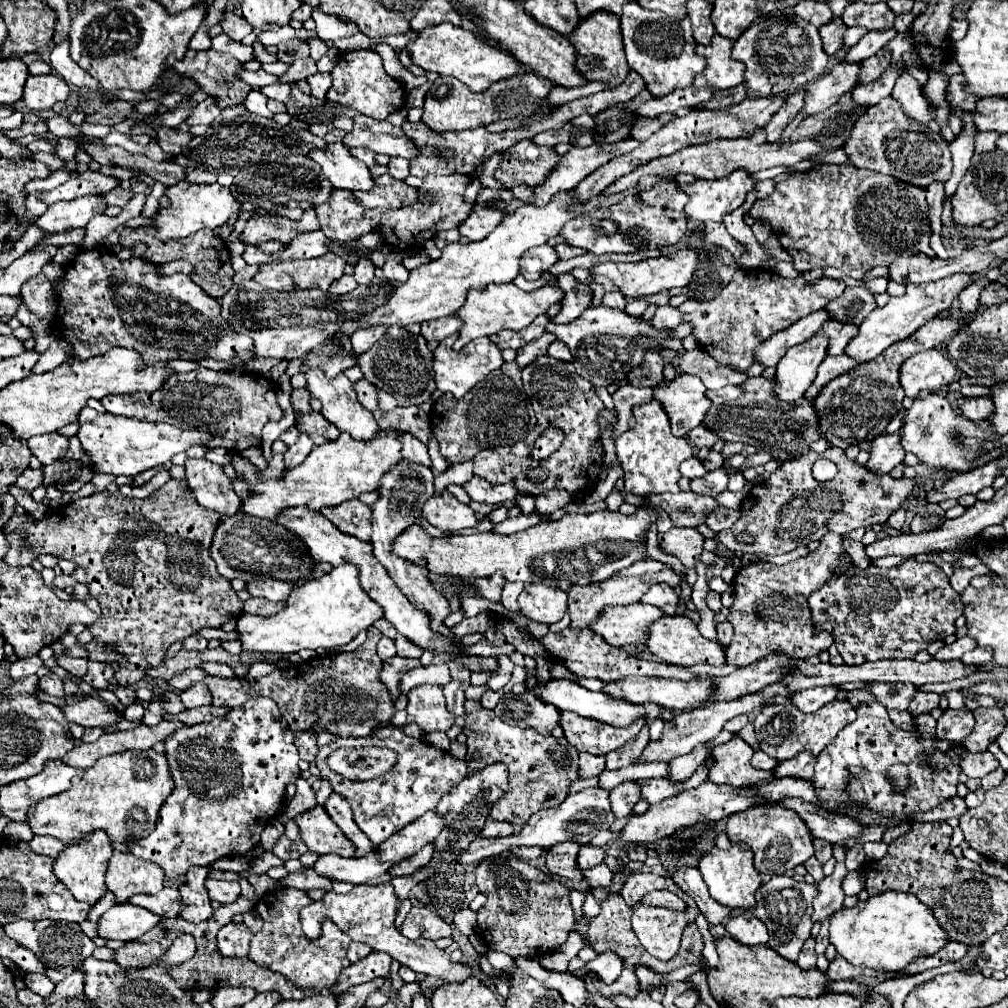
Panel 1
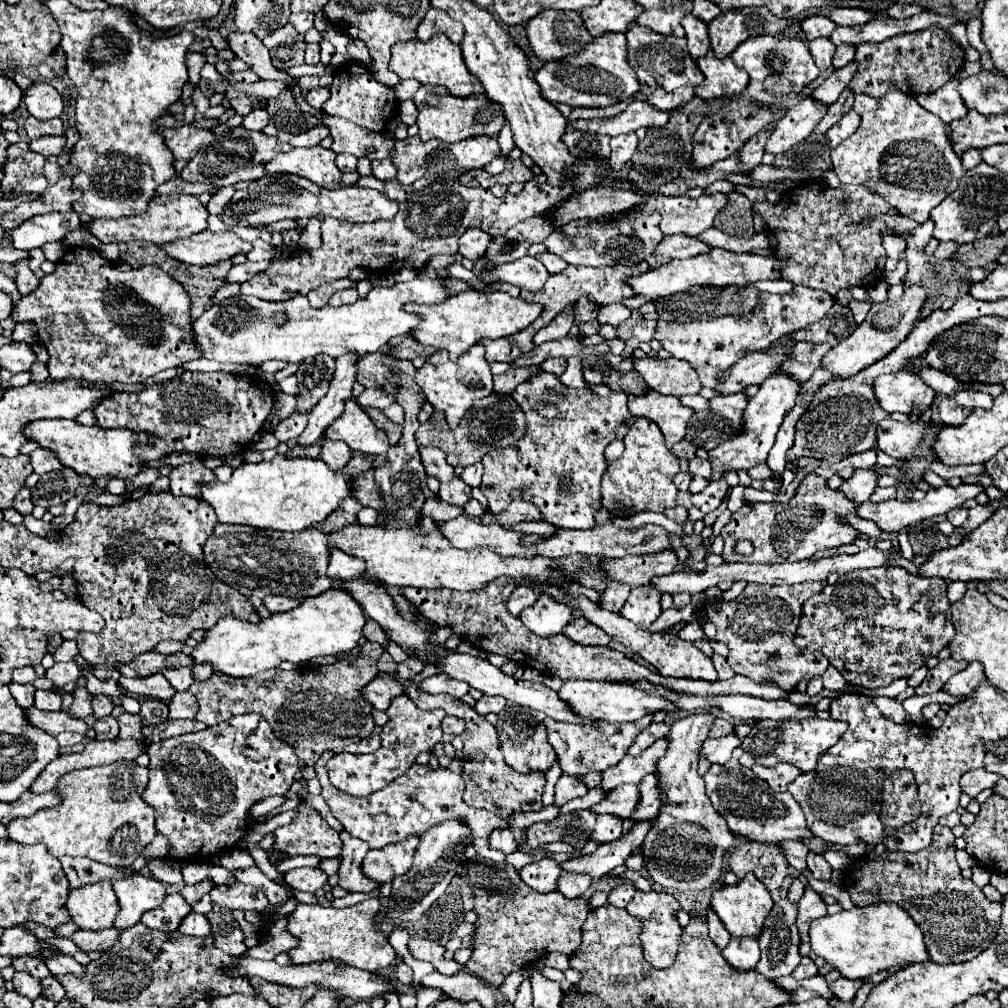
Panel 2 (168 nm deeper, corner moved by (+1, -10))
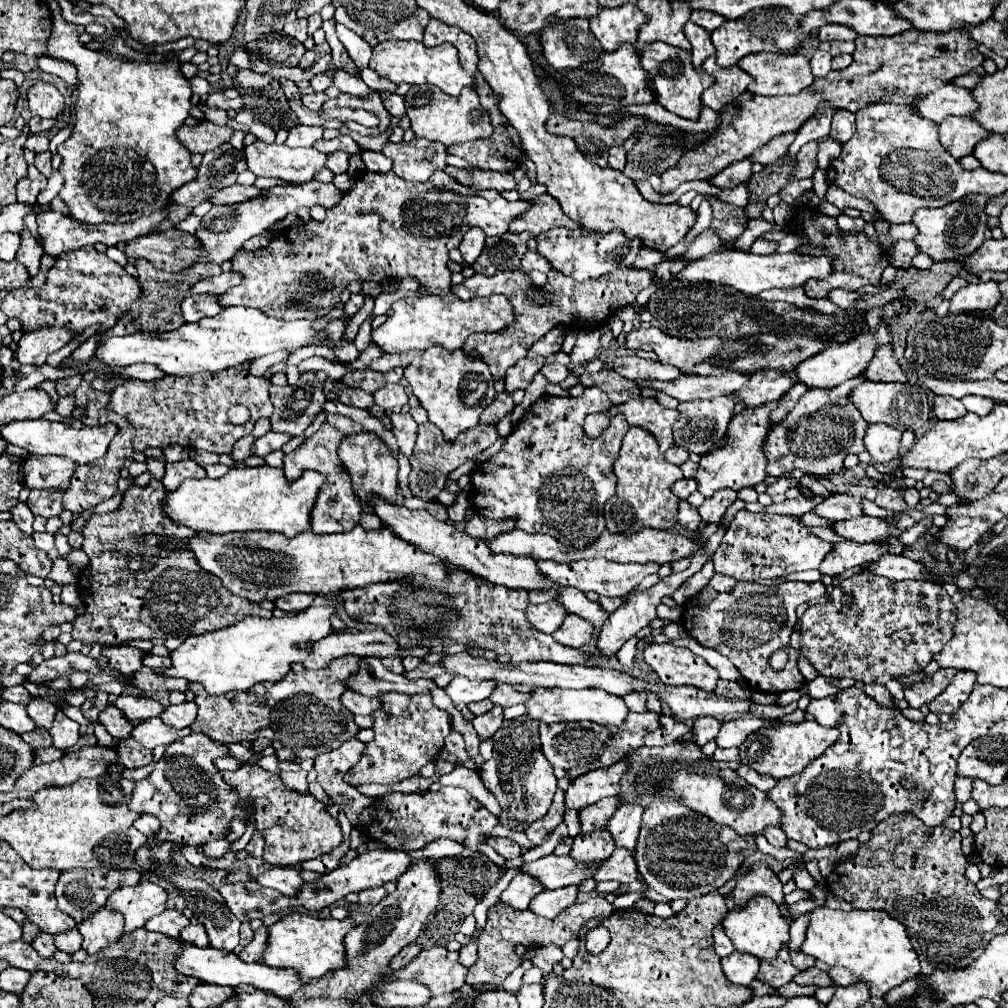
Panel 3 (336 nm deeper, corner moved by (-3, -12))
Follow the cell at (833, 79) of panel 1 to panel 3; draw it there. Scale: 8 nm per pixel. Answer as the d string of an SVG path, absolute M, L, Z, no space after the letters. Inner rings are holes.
M791 131L789 135L777 135L777 139L771 139L769 143L765 143L765 147L759 147L751 157L753 161L761 163L761 165L771 165L775 161L779 161L781 157L785 157L789 145L793 143L797 131Z

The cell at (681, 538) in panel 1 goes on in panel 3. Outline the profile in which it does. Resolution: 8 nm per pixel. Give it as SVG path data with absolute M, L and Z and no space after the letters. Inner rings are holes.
M583 559L583 561L573 561L573 563L555 563L555 561L541 561L537 567L555 583L561 585L571 585L583 593L595 591L599 595L607 597L625 597L629 591L633 591L647 575L659 571L659 563L637 563L637 565L621 565L613 563L607 559Z

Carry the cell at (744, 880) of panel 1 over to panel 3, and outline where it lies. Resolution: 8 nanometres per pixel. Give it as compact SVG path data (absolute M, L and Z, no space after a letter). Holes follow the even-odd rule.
M755 895L753 899L749 899L747 905L727 911L721 925L727 933L727 937L733 941L737 951L751 953L759 959L769 959L771 961L777 955L777 951L781 949L781 945L787 943L787 939L789 939L787 919L781 915L779 905L773 903L771 899L767 899L765 895Z

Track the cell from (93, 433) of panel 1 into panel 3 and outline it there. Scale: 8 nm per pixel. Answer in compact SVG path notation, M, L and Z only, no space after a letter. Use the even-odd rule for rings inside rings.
M47 419L7 423L1 429L1 437L7 443L19 445L19 447L27 449L31 455L61 455L61 457L73 459L73 463L77 463L79 467L105 457L105 451L109 447L109 443L113 441L113 435L117 435L117 427L113 423L99 425L99 427L79 427L79 429L75 429L75 427L69 427L65 423L47 421Z

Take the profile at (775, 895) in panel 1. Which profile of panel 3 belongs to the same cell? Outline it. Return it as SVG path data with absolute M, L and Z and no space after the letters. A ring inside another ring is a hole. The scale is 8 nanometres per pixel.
M785 943L785 947L781 947L781 951L777 953L777 959L773 959L771 963L769 961L761 961L761 969L759 969L759 975L757 979L763 981L763 983L769 983L773 987L783 987L787 985L795 975L797 975L797 967L791 963L791 957L789 957L789 947Z

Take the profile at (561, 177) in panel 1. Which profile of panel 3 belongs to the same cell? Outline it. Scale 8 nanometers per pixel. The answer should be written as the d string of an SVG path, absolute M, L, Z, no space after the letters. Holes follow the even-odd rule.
M365 171L359 179L355 179L353 187L343 195L341 203L333 209L327 211L327 217L323 223L315 223L313 219L309 223L305 223L303 227L299 229L287 229L283 233L279 233L277 237L271 239L271 243L263 249L257 249L257 251L239 251L231 261L233 261L233 271L241 271L245 275L243 283L239 287L233 287L229 291L225 291L221 295L221 305L223 307L229 307L229 305L245 305L245 307L255 307L255 309L261 309L263 313L269 313L269 315L275 315L275 317L281 317L281 319L301 319L301 317L319 317L319 315L327 315L335 305L337 305L337 299L339 295L345 291L345 285L353 279L359 279L359 281L375 281L375 283L385 283L385 281L391 281L391 279L403 279L403 277L415 277L421 281L421 285L429 287L429 291L433 295L445 295L449 293L451 289L451 271L447 269L447 261L449 261L449 251L453 247L459 247L463 235L467 233L467 229L471 227L481 227L487 235L503 235L507 233L509 229L509 223L511 219L517 219L519 215L523 215L525 211L529 211L529 207L533 205L533 201L525 201L525 199L517 199L517 201L507 201L503 195L499 195L497 191L473 191L461 183L457 183L451 175L447 175L445 171L437 171L431 175L429 181L425 183L409 183L409 181L403 181L401 177L393 175L393 171L389 173L373 173L373 171Z

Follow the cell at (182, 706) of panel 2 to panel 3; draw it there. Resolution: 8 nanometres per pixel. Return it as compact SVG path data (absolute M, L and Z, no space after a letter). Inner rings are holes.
M185 701L181 705L169 705L163 713L161 713L161 719L165 725L171 725L175 729L183 729L183 727L189 727L193 723L197 715L197 705L191 701Z

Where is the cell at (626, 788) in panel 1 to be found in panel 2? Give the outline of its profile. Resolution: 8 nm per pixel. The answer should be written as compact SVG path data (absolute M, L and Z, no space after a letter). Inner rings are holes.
M601 815L601 817L597 817L593 833L589 833L589 841L595 841L595 843L615 841L621 837L621 825L623 825L623 821L619 817Z

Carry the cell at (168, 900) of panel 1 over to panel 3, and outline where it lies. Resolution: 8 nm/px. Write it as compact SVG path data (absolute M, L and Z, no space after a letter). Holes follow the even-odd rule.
M165 909L161 915L149 919L145 923L145 929L157 931L157 933L163 933L163 935L171 935L171 937L179 937L179 931L187 925L189 925L189 919L181 911Z

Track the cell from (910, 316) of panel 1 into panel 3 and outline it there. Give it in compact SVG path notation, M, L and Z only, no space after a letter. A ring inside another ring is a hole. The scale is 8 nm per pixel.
M881 319L881 323L879 323L879 327L877 327L875 333L867 331L867 333L861 333L861 335L857 335L857 337L845 341L845 343L833 343L825 351L821 351L821 353L805 359L797 367L797 377L807 387L819 387L819 389L837 387L843 381L861 375L865 371L865 367L869 365L869 359L873 359L873 351L877 351L877 347L881 347L881 343L887 343L887 345L893 343L893 339L891 339L891 325L885 319Z

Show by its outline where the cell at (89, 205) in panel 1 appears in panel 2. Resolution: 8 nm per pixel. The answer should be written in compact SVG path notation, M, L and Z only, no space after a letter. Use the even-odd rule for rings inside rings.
M75 211L45 213L21 223L17 229L7 229L3 237L7 237L15 249L31 251L45 243L61 241L69 231L77 229L79 225L81 221Z

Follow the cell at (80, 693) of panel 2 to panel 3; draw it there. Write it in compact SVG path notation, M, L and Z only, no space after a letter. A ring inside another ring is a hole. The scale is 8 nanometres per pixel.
M59 709L55 713L55 721L53 721L49 733L51 733L53 745L57 749L67 749L67 747L73 747L75 741L79 739L79 723L73 721L73 719L69 719L65 715L65 711Z

